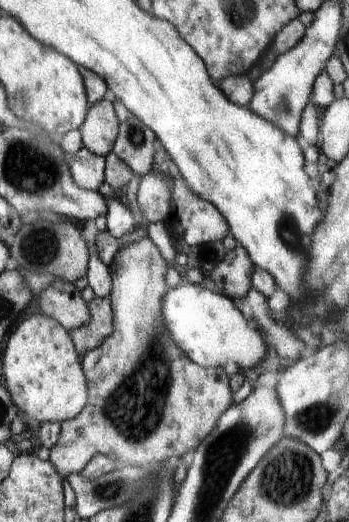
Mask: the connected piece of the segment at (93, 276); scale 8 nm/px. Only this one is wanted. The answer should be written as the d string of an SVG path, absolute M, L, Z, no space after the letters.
M91 223L83 233L84 237L87 238L89 252L86 274L87 280L89 280L88 285L93 289L95 297L107 298L112 291L112 278L109 267L103 264L94 246L94 230Z

